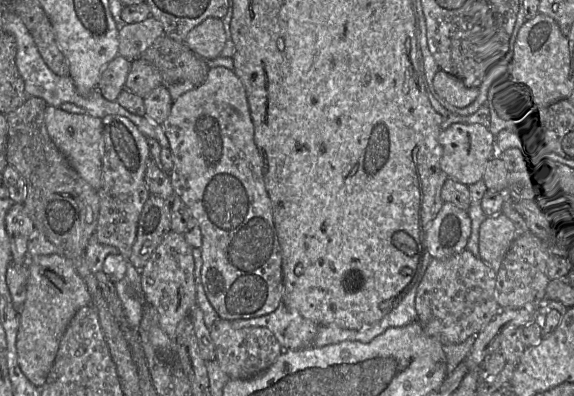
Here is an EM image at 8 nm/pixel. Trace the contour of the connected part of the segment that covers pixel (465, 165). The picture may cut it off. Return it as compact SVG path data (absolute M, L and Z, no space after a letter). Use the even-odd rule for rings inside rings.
M452 124L440 132L439 142L442 146L441 169L449 178L467 186L483 180L487 163L498 155L496 136L482 124Z

